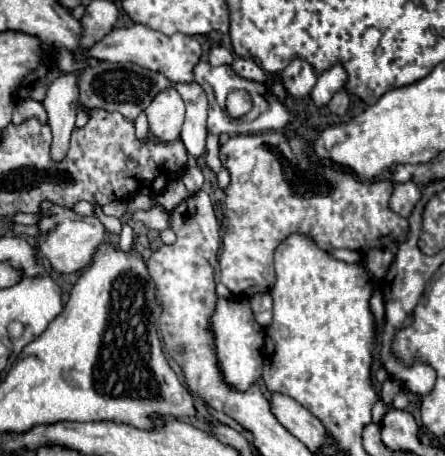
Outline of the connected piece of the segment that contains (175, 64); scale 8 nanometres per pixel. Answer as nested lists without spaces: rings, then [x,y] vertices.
[[[133,24],[129,28],[113,28],[109,36],[105,36],[101,42],[97,42],[89,52],[91,58],[103,60],[103,62],[133,62],[147,70],[165,74],[171,82],[193,82],[193,68],[201,58],[201,44],[187,34],[173,34],[165,36],[157,30],[151,30],[143,24]]]

